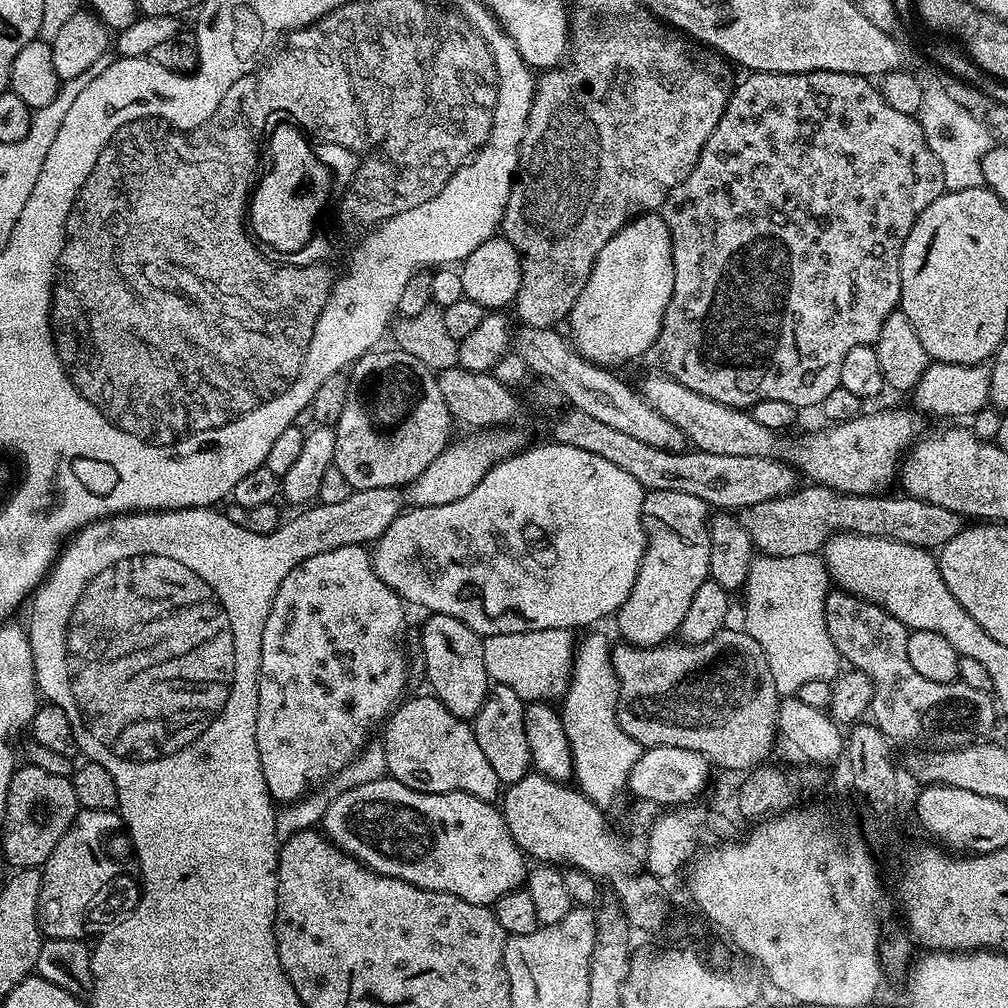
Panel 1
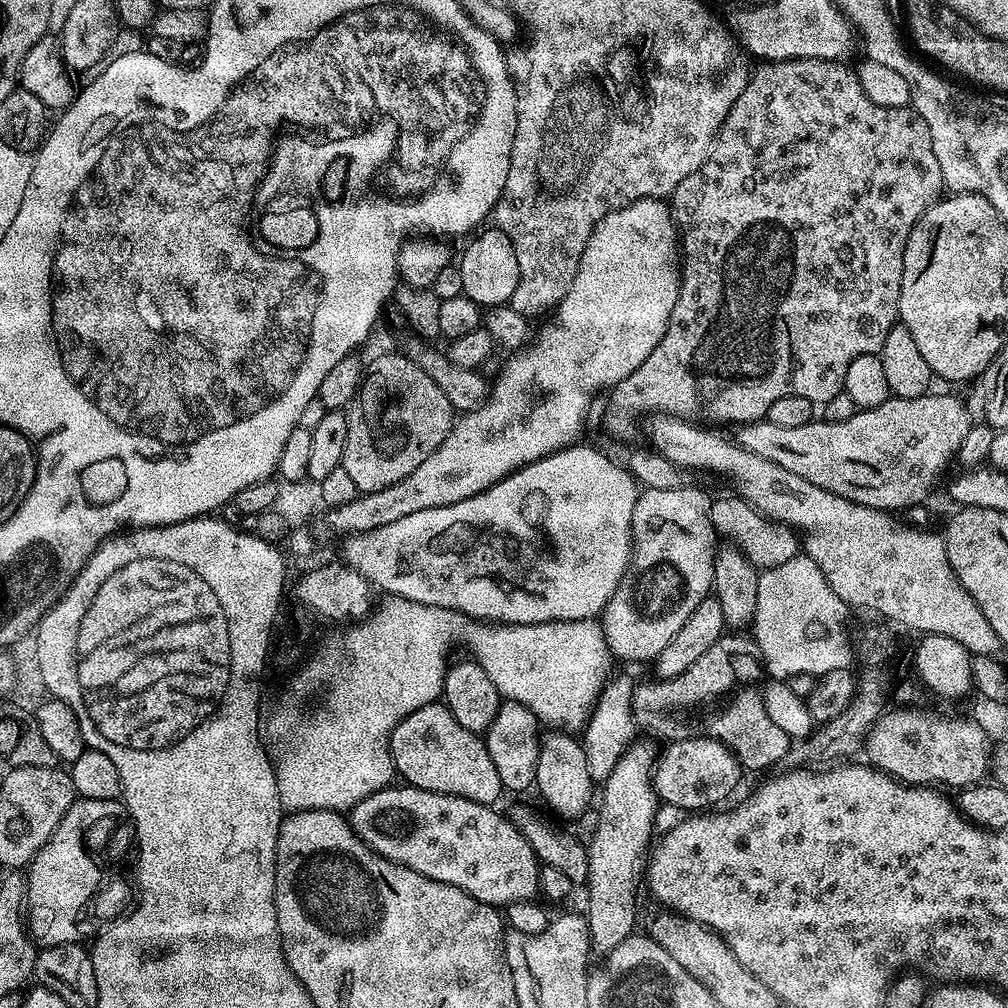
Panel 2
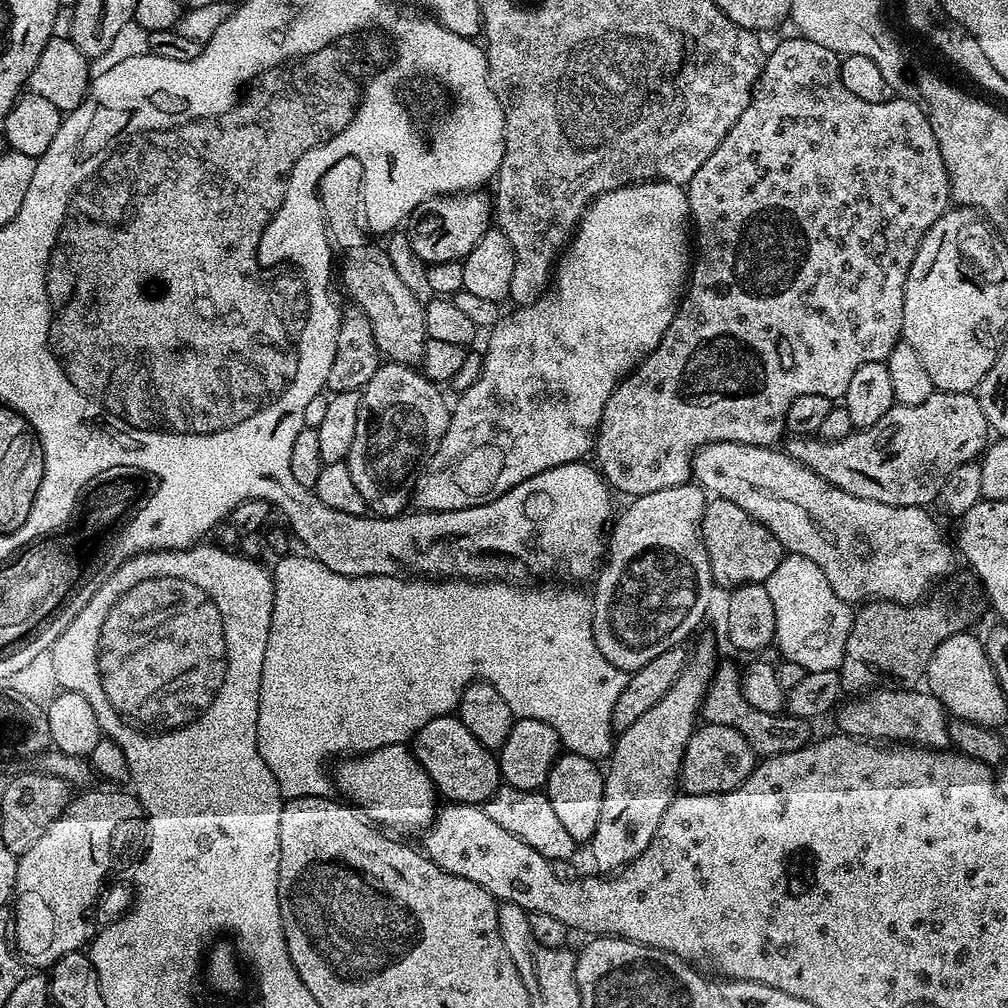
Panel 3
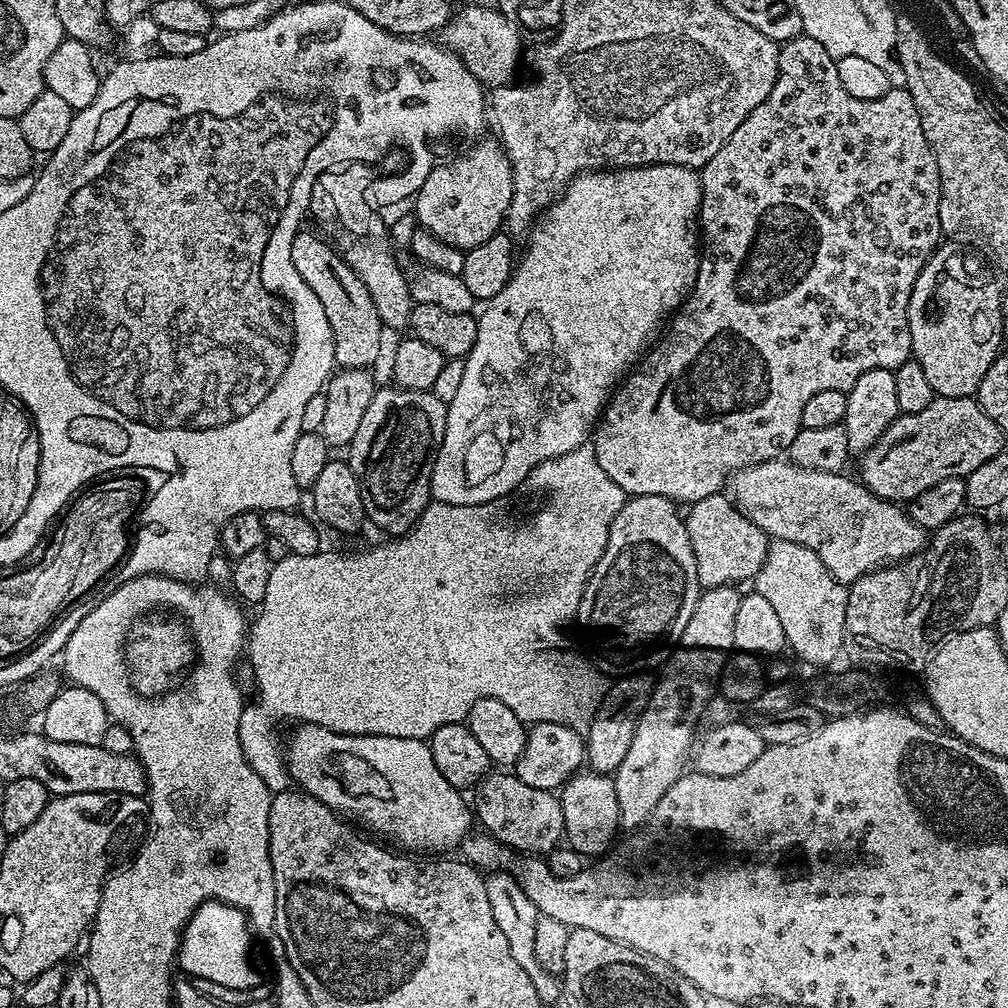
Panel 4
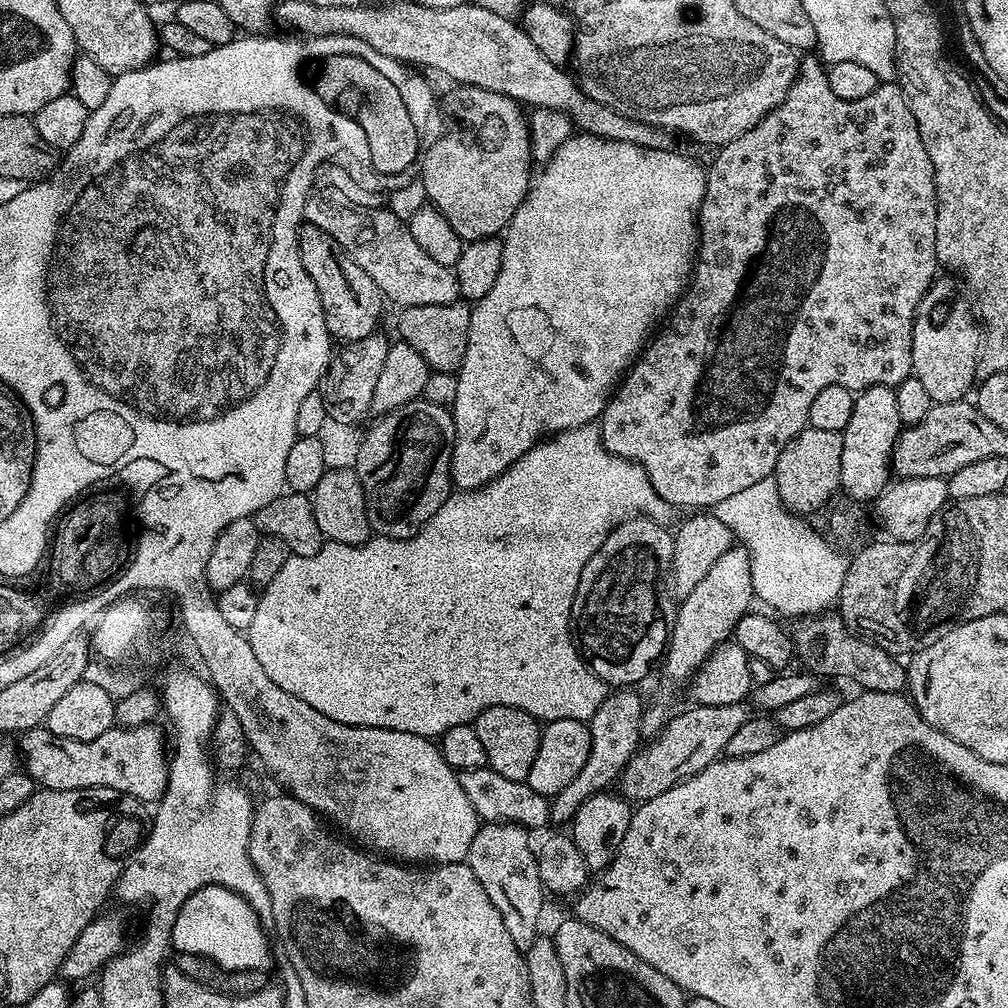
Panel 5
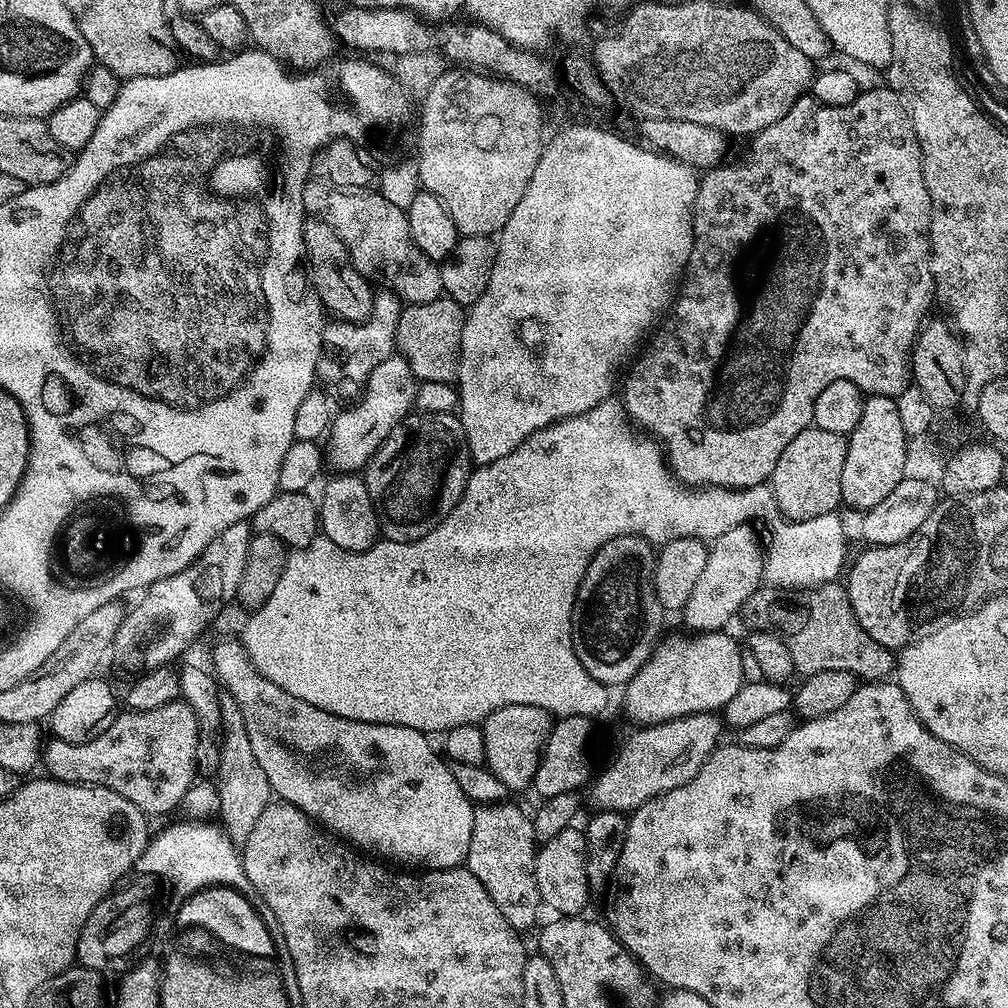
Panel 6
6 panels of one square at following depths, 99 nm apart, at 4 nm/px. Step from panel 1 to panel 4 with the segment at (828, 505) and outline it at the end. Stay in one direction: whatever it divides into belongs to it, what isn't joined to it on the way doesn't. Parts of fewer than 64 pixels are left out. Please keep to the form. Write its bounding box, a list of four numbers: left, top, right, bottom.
[686,494,769,589]

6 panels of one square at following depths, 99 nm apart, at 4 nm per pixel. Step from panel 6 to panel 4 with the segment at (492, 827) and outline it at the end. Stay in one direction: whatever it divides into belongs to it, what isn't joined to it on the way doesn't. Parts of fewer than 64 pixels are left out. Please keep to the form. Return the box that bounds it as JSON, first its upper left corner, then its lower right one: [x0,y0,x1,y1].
[484,871,562,1006]

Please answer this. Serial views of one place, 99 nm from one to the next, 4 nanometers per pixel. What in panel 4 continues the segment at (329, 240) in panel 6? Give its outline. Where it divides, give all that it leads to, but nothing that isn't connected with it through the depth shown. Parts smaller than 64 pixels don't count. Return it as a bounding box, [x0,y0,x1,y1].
[290,230,382,370]

